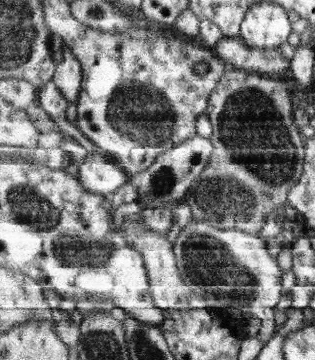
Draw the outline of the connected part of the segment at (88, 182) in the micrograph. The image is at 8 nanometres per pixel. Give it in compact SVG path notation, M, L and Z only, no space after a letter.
M102 151L90 152L77 174L85 189L107 197L127 184L131 177L111 155Z

